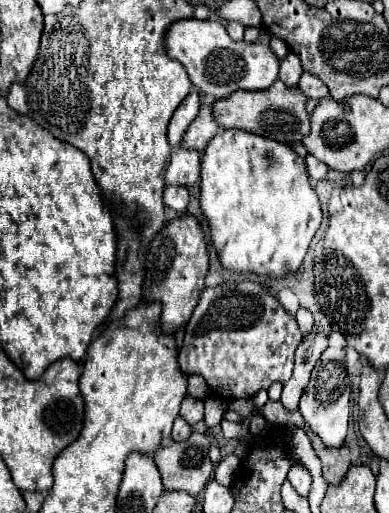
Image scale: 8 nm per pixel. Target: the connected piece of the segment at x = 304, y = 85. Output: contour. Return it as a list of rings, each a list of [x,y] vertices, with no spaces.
[[[303,73],[301,75],[299,89],[307,95],[307,99],[323,99],[323,97],[329,97],[327,85],[319,77],[315,77],[311,73]]]

